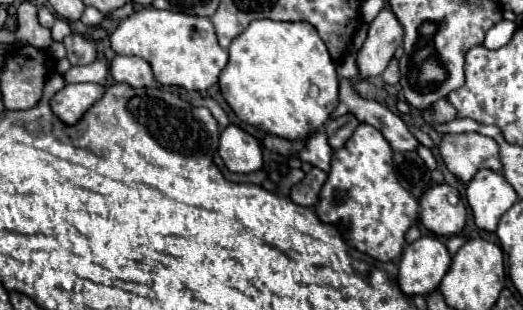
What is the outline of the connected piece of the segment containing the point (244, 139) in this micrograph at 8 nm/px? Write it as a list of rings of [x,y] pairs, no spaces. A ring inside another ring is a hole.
[[[237,125],[223,129],[219,155],[233,173],[253,173],[263,167],[263,153],[257,139]]]

